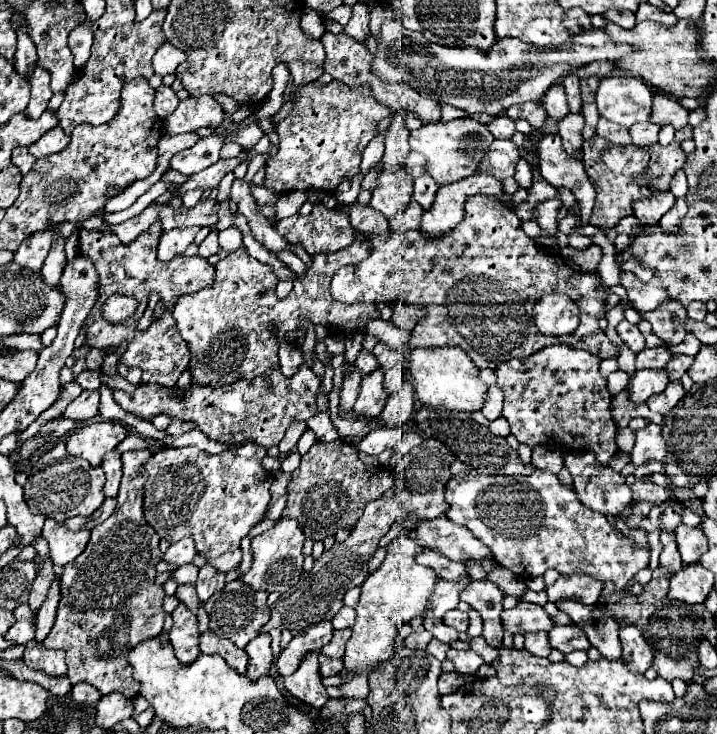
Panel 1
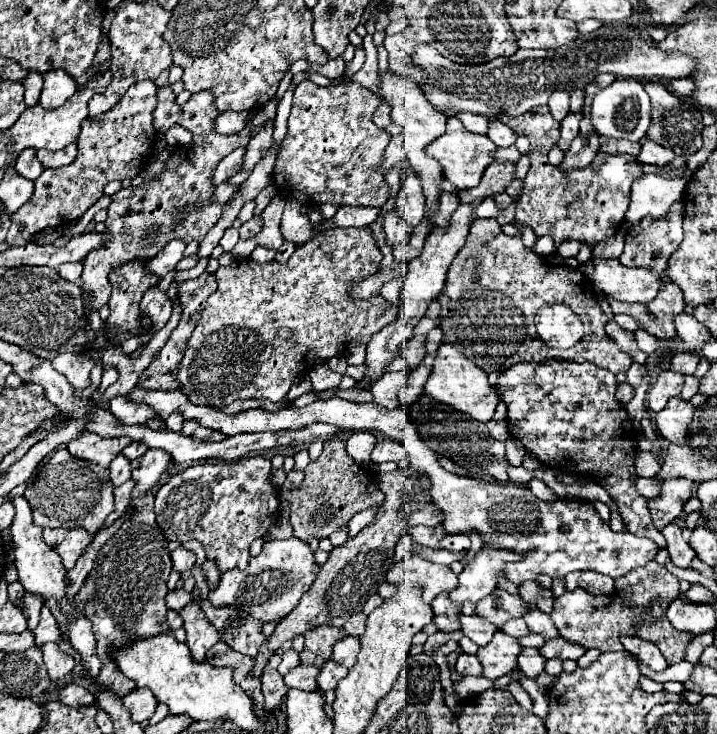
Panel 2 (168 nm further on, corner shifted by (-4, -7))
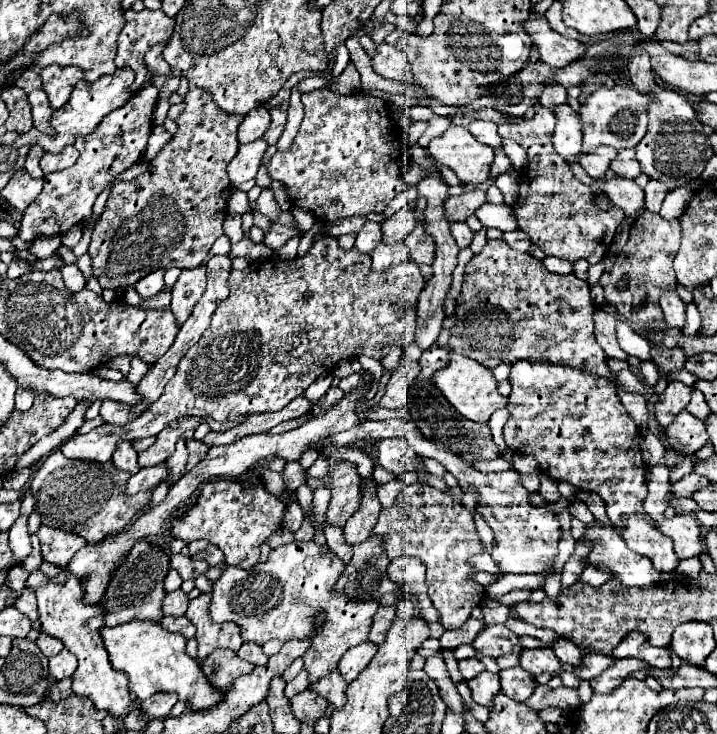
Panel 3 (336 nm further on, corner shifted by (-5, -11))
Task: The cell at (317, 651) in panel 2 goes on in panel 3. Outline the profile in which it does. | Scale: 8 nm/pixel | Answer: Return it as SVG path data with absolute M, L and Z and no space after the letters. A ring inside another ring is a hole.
M315 541L281 545L271 551L267 563L259 563L251 571L239 567L227 567L223 571L223 577L215 581L211 591L211 619L215 623L235 621L241 627L243 641L259 645L269 639L311 639L305 671L309 673L309 681L315 683L337 667L347 649L367 641L373 615L379 607L375 601L357 601L343 591L335 591L335 583L343 575L343 569L345 563L333 555L329 547L317 545ZM317 615L325 617L319 627L313 623Z

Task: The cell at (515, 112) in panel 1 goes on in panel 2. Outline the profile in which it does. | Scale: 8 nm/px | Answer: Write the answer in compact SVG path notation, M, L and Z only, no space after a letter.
M540 105L520 117L498 117L516 135L526 135L530 139L530 171L524 177L524 193L518 199L516 221L530 225L536 235L550 235L554 245L566 239L586 241L594 245L616 235L630 203L630 185L634 179L642 177L644 163L630 159L622 153L610 155L610 163L590 163L584 169L570 171L570 175L560 175L554 165L548 163L548 153L557 144L560 136L560 123L548 111L548 105Z

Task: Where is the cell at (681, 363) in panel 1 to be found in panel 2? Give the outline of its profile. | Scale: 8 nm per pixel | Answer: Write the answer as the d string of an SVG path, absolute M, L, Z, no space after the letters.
M686 375L684 377L684 387L682 387L682 393L680 393L680 397L682 399L690 399L692 395L696 395L698 393L698 377L694 377L694 375Z

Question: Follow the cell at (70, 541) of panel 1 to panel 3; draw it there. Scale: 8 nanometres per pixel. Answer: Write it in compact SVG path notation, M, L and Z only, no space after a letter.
M41 525L37 531L37 537L41 541L41 555L47 559L47 563L53 563L57 567L67 567L71 557L85 547L85 539L79 539L75 533L59 531L47 525Z

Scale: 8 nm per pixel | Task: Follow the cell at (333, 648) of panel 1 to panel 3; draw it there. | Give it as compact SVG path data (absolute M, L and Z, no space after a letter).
M369 641L355 645L351 651L347 651L343 655L343 659L339 661L339 671L341 671L343 679L347 683L351 683L369 665L369 661L375 657L375 653L377 653L377 645L369 643Z

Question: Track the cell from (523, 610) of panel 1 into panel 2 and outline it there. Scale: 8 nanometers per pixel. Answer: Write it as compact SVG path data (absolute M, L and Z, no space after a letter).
M498 629L492 637L492 641L484 647L478 649L478 659L484 665L484 677L488 679L498 679L508 675L514 667L516 667L516 659L522 651L520 639L504 633L502 629Z

